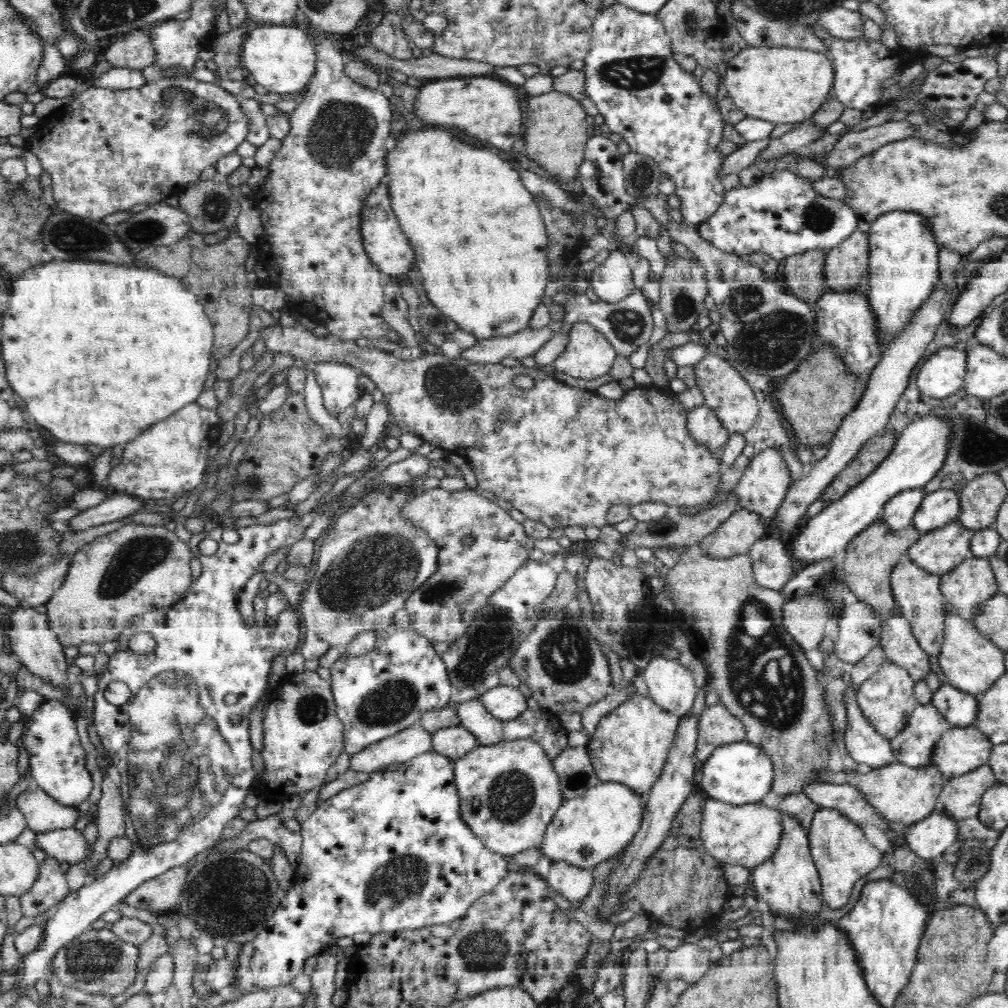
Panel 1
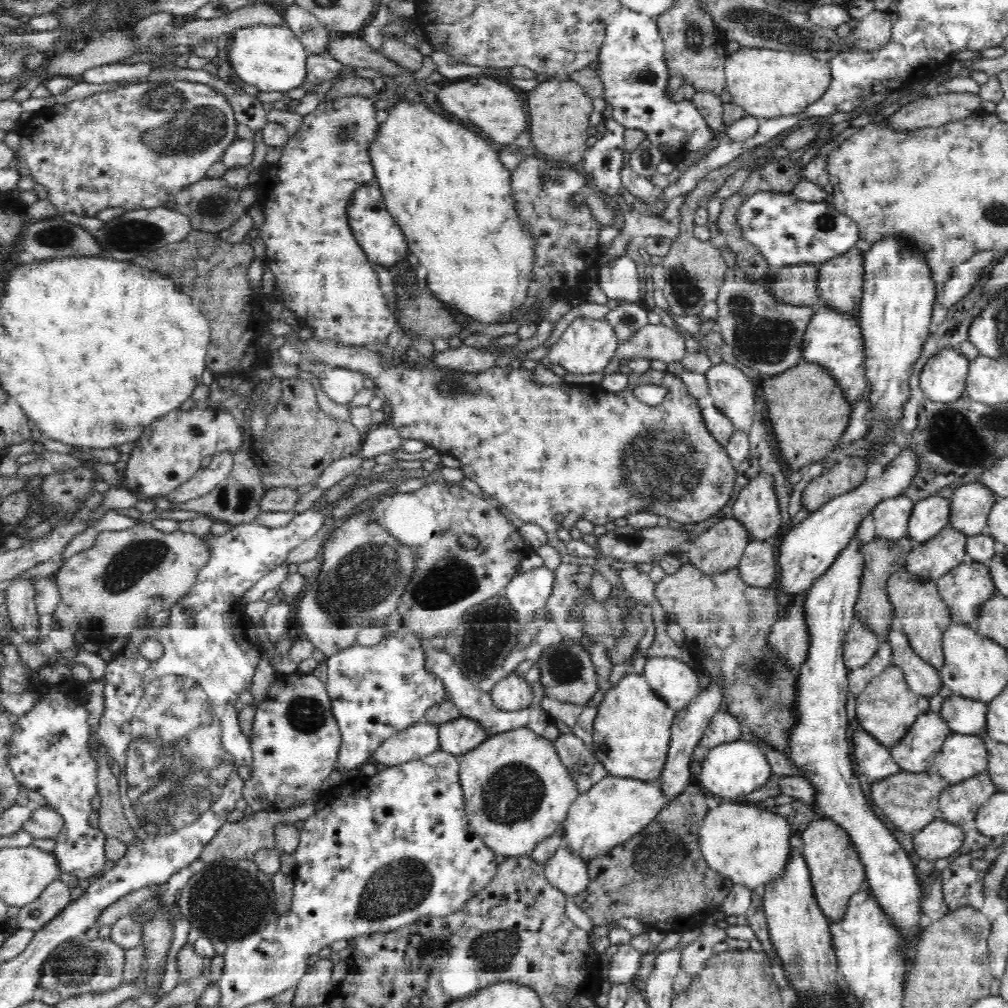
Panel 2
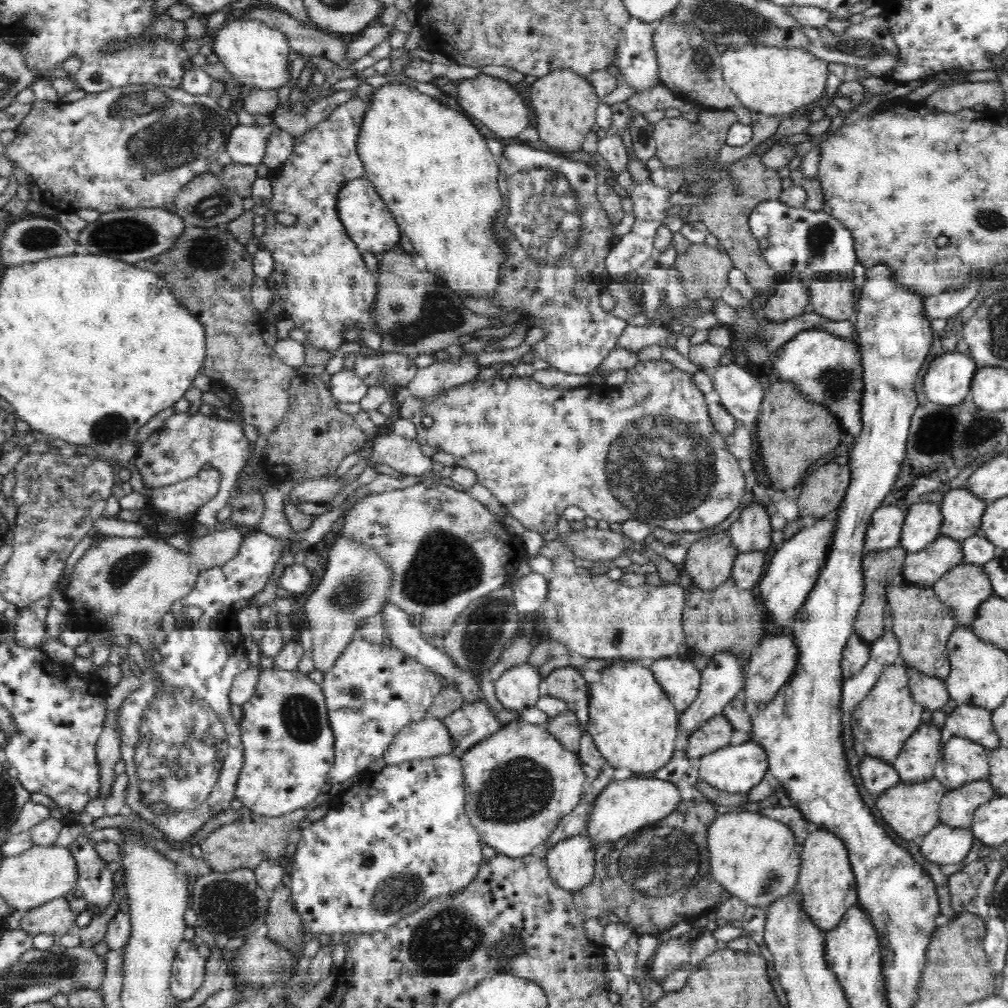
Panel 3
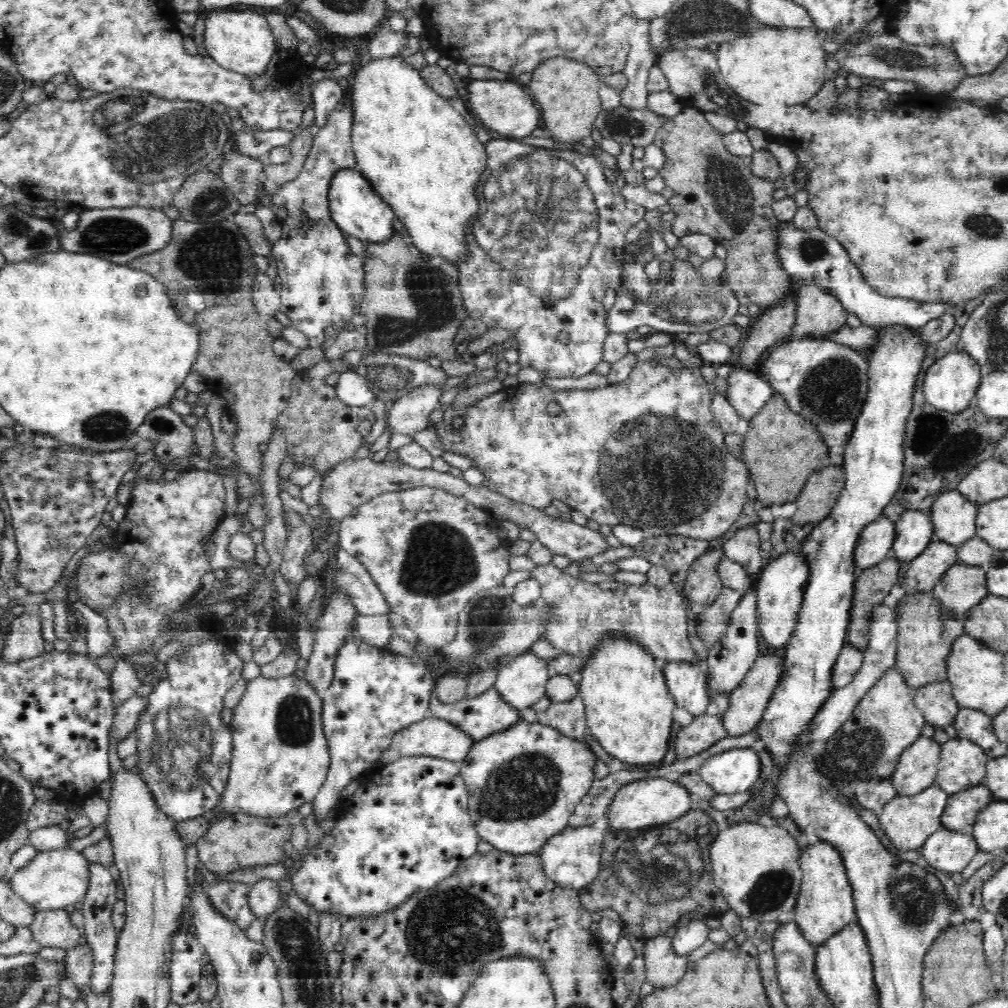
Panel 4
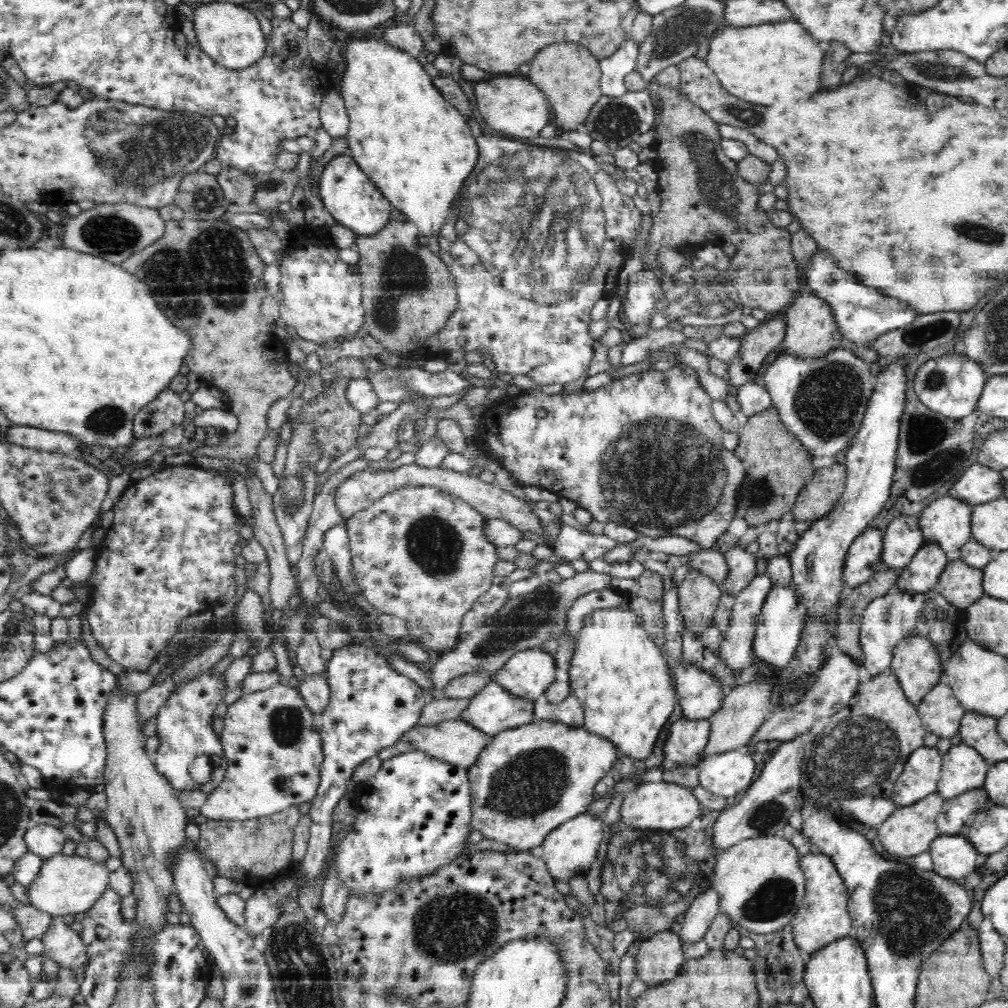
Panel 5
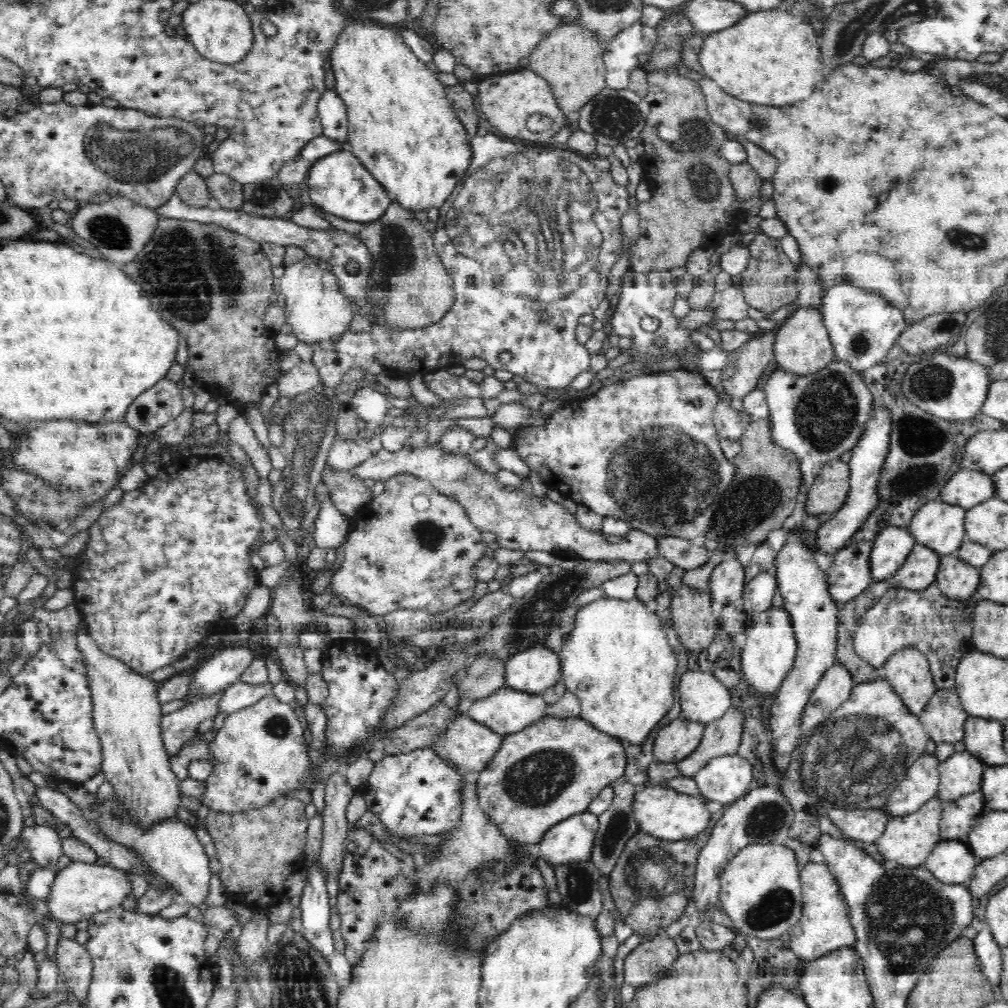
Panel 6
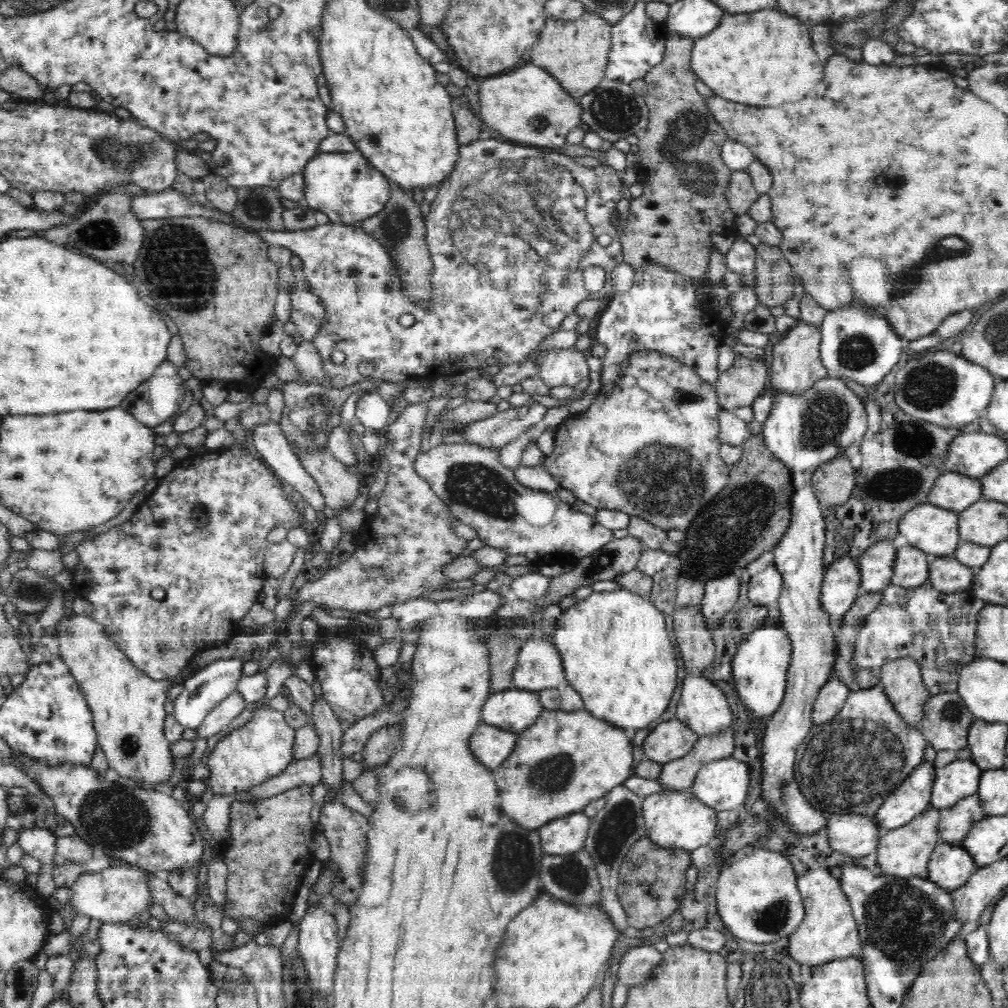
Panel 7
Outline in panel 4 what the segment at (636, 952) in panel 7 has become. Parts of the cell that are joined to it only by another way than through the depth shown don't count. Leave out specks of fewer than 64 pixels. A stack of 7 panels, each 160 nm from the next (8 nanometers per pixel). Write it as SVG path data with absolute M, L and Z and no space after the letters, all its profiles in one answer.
M666 934L639 945L645 958L645 980L656 989L674 986L688 970L689 958L674 952L672 944L672 935Z

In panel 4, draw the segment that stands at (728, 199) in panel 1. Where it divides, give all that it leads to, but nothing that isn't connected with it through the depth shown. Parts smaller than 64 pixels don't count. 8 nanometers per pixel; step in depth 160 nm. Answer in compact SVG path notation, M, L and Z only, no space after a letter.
M790 221L780 222L780 226L776 226L776 235L778 243L777 255L782 268L792 276L793 280L802 280L804 285L816 285L820 288L827 288L827 290L834 293L843 304L844 311L858 317L863 326L878 329L880 326L907 325L915 330L917 327L923 327L924 324L940 318L940 316L953 312L954 304L947 301L920 302L914 299L880 295L873 286L866 283L862 271L850 260L848 252L844 249L844 246L840 245L840 242L836 241L836 238L830 237L827 232L820 228L802 230L796 229L794 223Z

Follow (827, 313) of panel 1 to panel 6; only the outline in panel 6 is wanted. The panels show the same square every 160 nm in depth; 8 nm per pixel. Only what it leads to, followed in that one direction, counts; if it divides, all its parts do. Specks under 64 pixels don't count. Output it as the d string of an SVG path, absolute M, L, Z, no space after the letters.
M833 359L826 368L799 376L773 366L765 376L764 389L769 408L771 439L782 448L791 449L800 460L803 482L798 505L804 505L813 480L822 467L840 460L842 453L852 450L860 440L868 418L873 416L872 393L850 364Z

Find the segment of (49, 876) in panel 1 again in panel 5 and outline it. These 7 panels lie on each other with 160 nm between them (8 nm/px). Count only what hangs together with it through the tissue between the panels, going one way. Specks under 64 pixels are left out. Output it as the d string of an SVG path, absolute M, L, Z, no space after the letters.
M62 917L52 918L52 924L40 940L44 944L43 954L50 957L58 966L84 971L88 964L88 953L81 940L81 934L66 925Z

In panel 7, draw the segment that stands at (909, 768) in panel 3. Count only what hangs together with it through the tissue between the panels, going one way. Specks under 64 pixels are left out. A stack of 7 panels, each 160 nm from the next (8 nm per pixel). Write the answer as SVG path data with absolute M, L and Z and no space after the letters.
M923 762L888 796L874 818L880 830L885 832L900 828L930 808L936 769L933 763Z

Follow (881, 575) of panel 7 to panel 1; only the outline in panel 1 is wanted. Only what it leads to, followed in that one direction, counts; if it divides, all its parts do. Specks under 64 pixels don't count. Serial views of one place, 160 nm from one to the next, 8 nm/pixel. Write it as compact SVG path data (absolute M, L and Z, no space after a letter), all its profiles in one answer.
M940 488L928 493L913 516L913 525L922 535L957 520L960 512L959 493Z

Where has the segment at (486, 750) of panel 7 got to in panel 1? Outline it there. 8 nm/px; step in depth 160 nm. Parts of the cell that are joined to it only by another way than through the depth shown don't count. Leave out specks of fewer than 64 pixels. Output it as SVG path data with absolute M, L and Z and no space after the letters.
M416 723L395 736L370 744L362 752L352 755L349 769L373 773L432 750L432 734L422 728L420 723Z

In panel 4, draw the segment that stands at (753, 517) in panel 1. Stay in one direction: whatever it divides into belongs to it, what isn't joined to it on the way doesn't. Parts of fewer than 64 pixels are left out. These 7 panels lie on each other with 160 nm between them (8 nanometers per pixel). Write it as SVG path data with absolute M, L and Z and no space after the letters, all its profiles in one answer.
M714 548L691 564L681 590L683 598L697 608L712 604L720 594L724 585L716 572L720 559L724 558L722 548Z

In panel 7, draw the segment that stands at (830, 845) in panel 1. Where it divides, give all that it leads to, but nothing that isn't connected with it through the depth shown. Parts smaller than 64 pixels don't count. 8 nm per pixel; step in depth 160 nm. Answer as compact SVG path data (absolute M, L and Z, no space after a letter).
M812 868L798 877L805 917L799 927L788 937L790 956L797 964L813 966L838 960L848 956L860 957L862 948L860 933L848 897L844 894L840 881L826 868Z

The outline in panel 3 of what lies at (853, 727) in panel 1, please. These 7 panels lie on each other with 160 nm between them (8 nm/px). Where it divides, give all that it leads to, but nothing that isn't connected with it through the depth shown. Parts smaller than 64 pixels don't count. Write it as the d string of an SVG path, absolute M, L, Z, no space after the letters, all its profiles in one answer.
M869 756L861 757L859 772L864 788L870 796L880 797L882 793L886 793L886 790L901 782L892 763Z

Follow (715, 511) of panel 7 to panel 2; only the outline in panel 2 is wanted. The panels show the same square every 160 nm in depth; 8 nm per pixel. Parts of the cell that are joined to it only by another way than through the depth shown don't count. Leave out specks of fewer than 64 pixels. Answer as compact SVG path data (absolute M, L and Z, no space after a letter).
M801 362L795 367L781 372L778 376L767 379L760 384L767 402L767 420L769 428L774 432L776 446L780 450L782 461L790 465L790 470L800 470L824 459L826 452L833 450L845 433L853 411L852 404L847 400L838 381L822 364Z

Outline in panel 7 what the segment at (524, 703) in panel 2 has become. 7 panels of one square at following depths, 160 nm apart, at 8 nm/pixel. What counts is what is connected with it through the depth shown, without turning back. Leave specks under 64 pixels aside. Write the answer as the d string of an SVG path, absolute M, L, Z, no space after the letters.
M529 638L518 653L513 687L538 692L564 683L565 671L556 647L548 638Z

